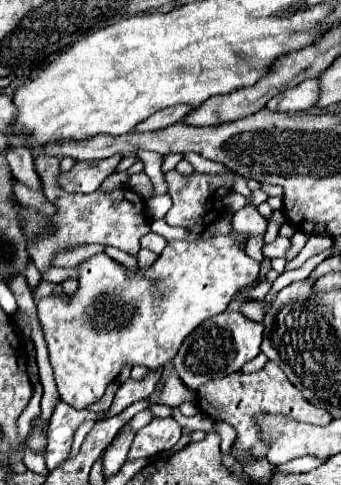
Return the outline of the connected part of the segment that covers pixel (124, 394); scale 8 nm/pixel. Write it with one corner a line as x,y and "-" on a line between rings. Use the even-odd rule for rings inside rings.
162,369
158,371
148,371
148,375
140,381
136,379
128,379
124,385
120,385
120,389
116,391
116,397
112,401
112,407
110,407
110,417
112,415
118,415
122,409
126,409
128,405
132,405
134,401
140,401
140,399
146,399
154,393
156,389
156,383
162,375

